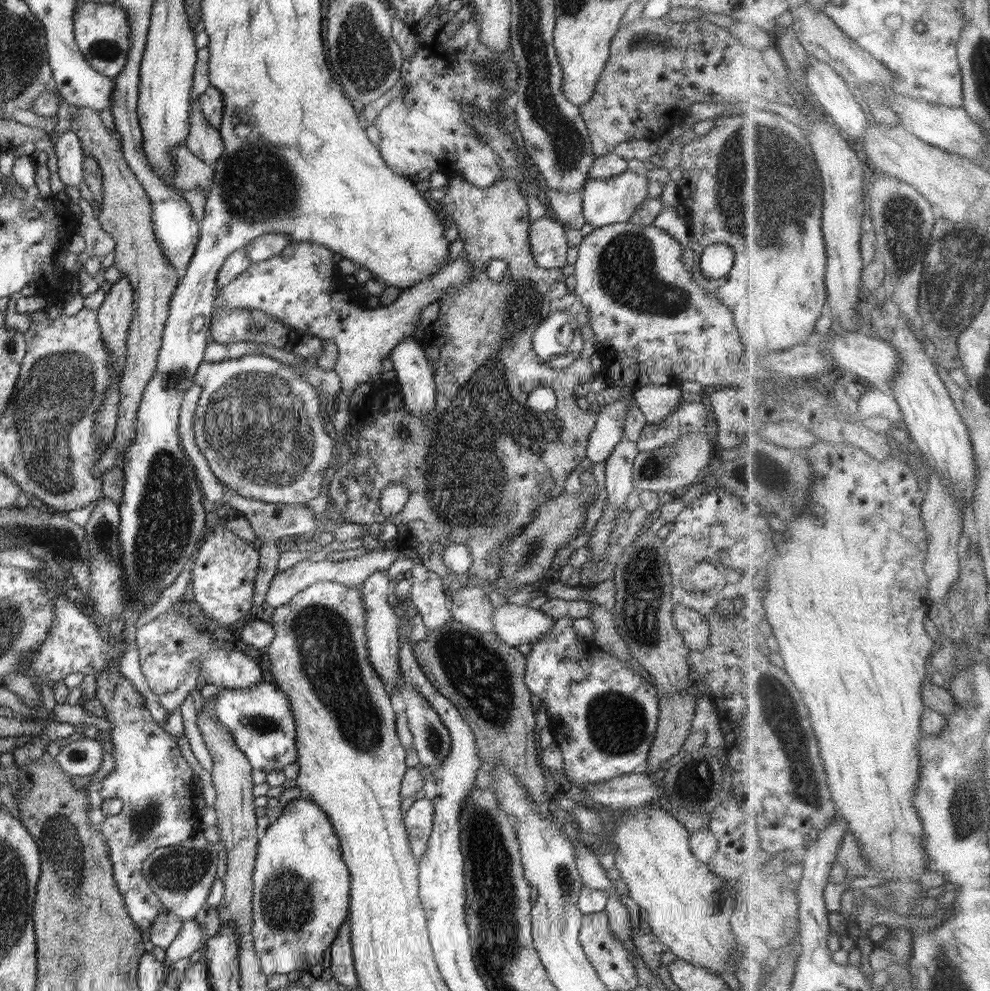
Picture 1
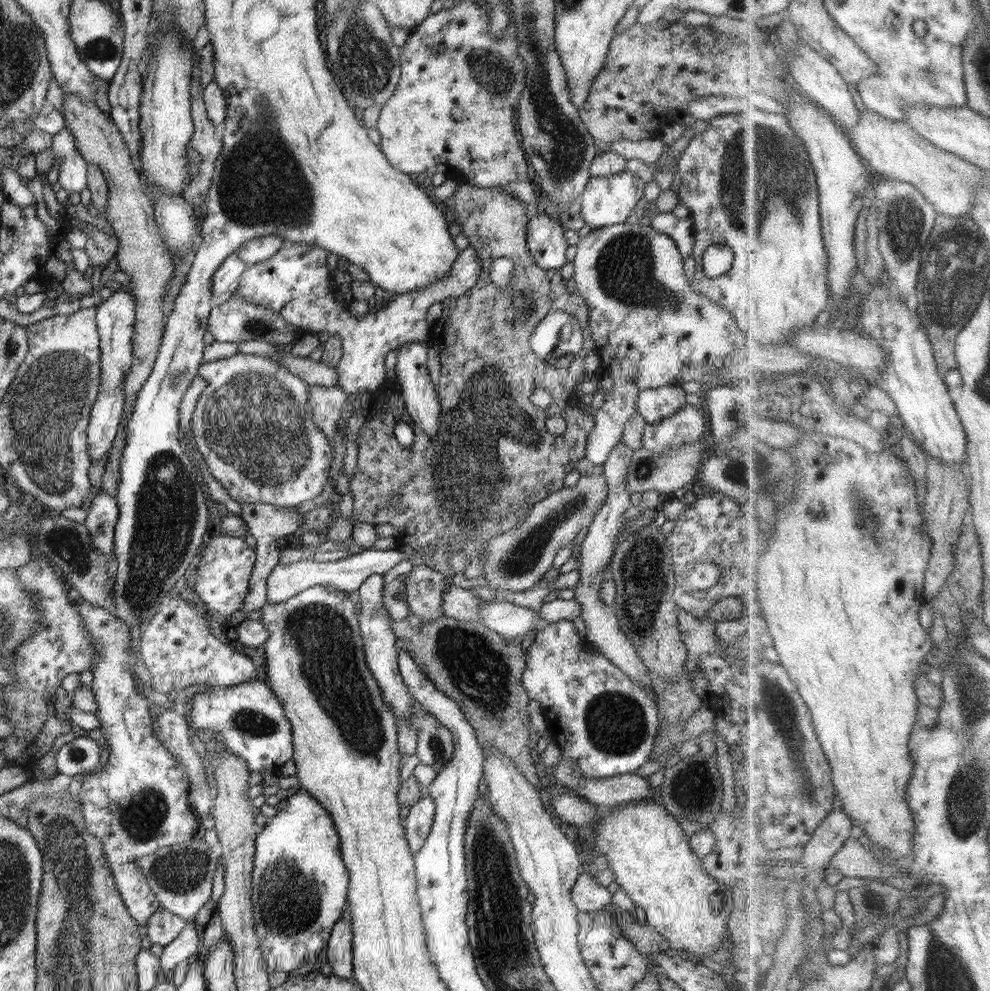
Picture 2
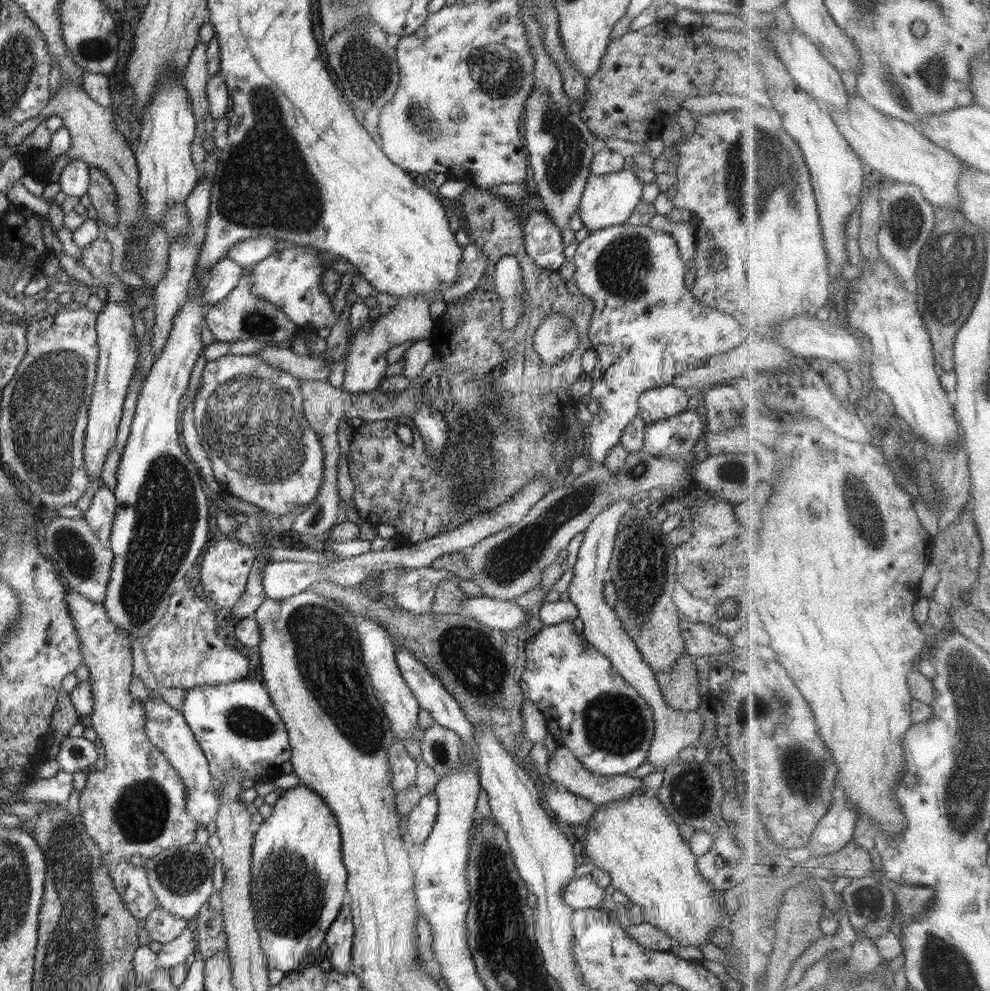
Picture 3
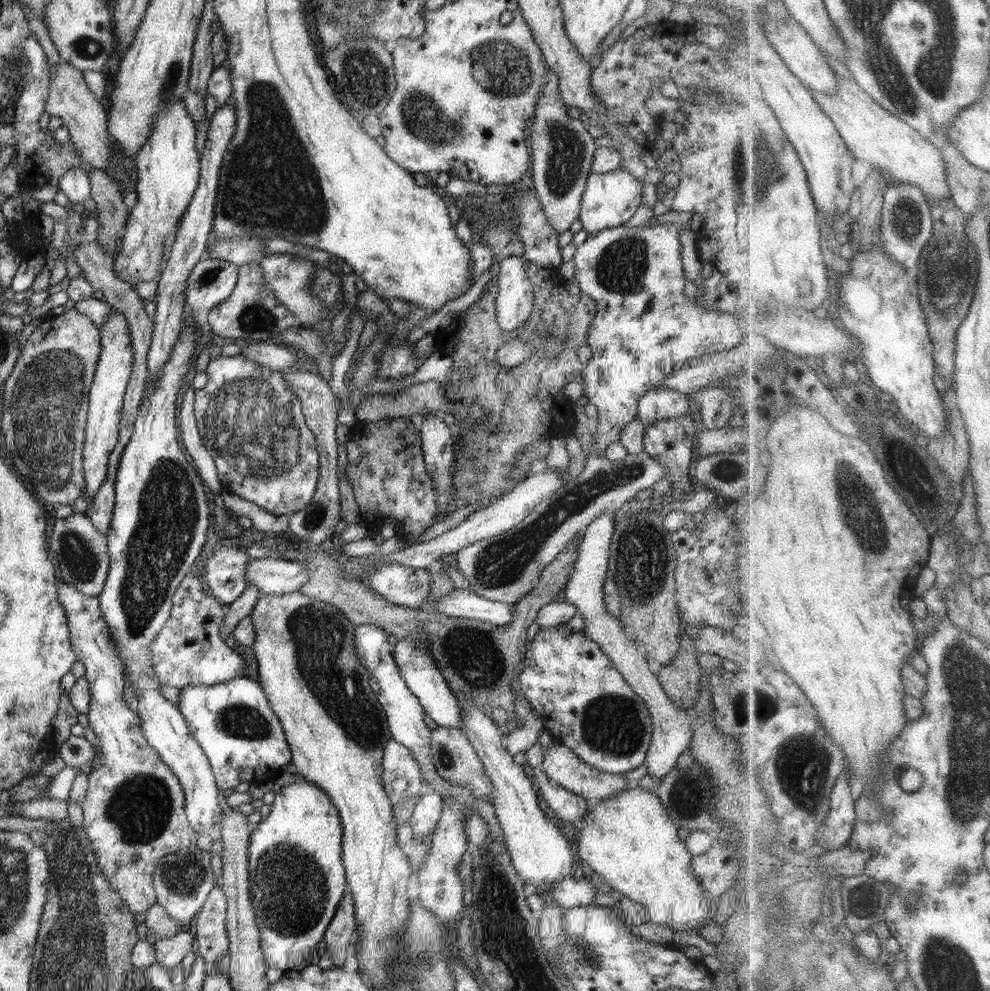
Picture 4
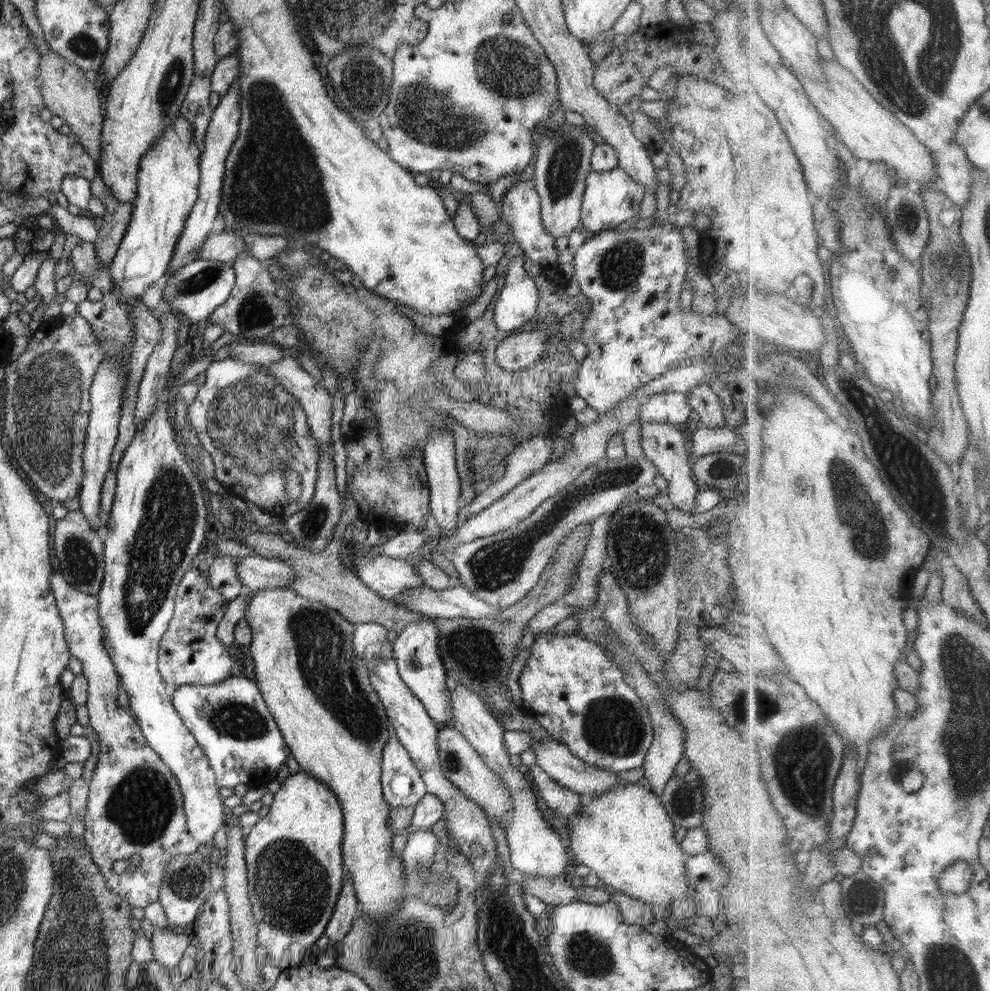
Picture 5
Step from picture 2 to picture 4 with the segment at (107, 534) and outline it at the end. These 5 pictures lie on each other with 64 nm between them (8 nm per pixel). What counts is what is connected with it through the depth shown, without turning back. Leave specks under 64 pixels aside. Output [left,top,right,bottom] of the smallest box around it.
[85,478,115,536]

